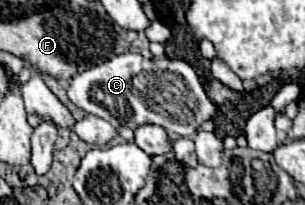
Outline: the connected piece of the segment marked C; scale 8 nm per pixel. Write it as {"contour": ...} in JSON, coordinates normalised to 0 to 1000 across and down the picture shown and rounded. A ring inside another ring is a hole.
{"contour":[[[443,254],[390,263],[331,322],[292,332],[292,341],[239,371],[213,439],[220,439],[226,488],[246,517],[259,517],[266,537],[311,556],[311,566],[364,595],[370,615],[416,615],[430,634],[462,605],[515,605],[587,663],[633,663],[639,634],[652,624],[652,605],[679,576],[698,576],[698,556],[705,556],[705,507],[679,478],[679,459],[652,400],[652,371],[613,302],[554,293],[554,283],[508,302],[508,293],[469,283],[462,263],[443,263]]]}

